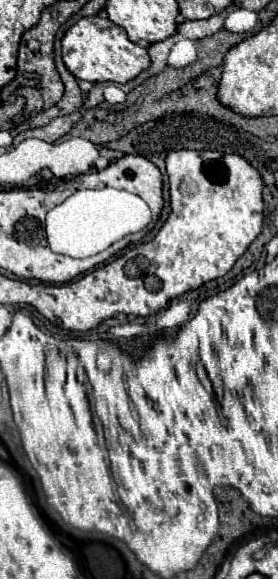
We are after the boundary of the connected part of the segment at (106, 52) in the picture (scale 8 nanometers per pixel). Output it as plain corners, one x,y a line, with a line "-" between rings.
83,17
61,39
63,63
77,77
91,83
127,83
149,67
147,49
129,41
127,33
113,25
107,17

